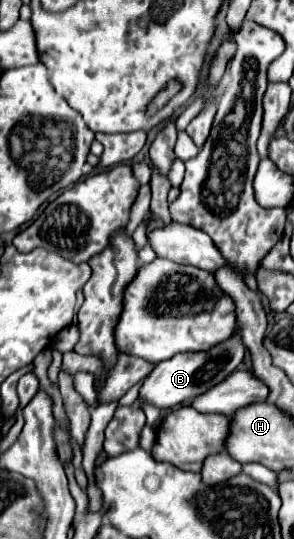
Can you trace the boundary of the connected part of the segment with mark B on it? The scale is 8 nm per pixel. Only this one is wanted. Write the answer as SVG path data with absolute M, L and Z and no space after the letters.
M236 330L228 340L216 344L214 348L206 350L206 352L180 352L176 356L172 356L170 360L158 362L154 366L154 370L150 372L150 376L146 378L146 382L140 388L140 398L158 408L172 408L180 402L192 400L196 398L196 394L206 392L208 388L216 386L220 380L224 380L228 374L232 374L232 370L238 368L238 364L244 358L244 344L242 344L242 336Z

